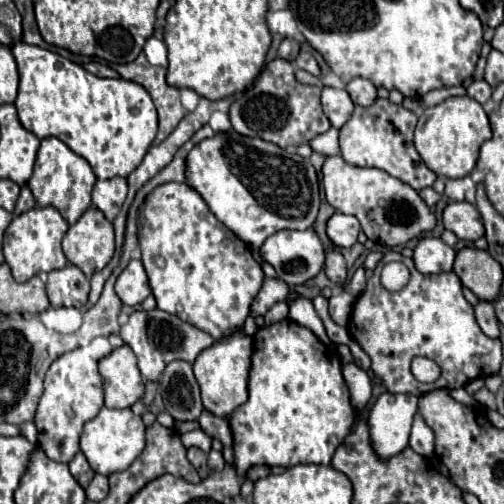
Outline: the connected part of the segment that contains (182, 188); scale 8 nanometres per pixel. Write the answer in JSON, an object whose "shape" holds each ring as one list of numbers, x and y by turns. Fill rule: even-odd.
{"shape":[[164,183,146,197,138,211,138,221,142,263,148,273,152,295,156,297,158,307,198,327,214,339,224,337,228,329,242,329,250,305,264,281,264,273,254,261,248,245,214,217,204,199,188,183],[158,257,164,261,164,267,156,265]]}

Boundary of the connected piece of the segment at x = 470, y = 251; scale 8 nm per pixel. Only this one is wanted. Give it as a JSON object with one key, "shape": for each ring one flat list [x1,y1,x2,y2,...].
{"shape":[[464,247,456,253,454,273,460,277,462,285,482,301,494,301,500,295,502,267,488,251]]}

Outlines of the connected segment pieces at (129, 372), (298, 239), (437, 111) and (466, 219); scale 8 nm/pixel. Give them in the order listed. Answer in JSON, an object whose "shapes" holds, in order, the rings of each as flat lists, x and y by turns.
{"shapes":[[[128,345,116,347,110,355,102,357,98,367,104,383,104,405,110,409,124,409,142,399,144,381,136,365,136,355]],[[306,229,306,231,276,231,274,235,270,235,262,247,260,247,260,255,264,261,268,261,274,269,276,275,282,281,288,281,288,285,302,285,304,281,312,279,318,275,318,271,324,265,324,249,322,243,316,235,314,229]],[[450,97,436,107,424,109,414,131,414,147,420,153,424,165,436,175,444,177,466,177,476,167,478,151,484,141,492,137,488,115,478,101,472,97]],[[466,201,448,203,444,209,444,227,462,241,476,241,484,237,484,225,478,209]]]}

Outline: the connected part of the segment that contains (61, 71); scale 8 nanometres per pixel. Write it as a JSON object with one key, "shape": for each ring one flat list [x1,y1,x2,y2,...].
{"shape":[[16,43,12,45,12,53,18,63,18,73,20,73,20,85,18,85,18,97,14,101,18,109,20,123,24,129,32,131,38,139,44,137,60,137,74,153,84,157,90,167,94,169,98,179,108,179,108,177,128,177,144,159,150,143,156,137,158,131,158,115,156,107,148,95,148,91,134,81,128,79,106,79,106,77,96,77,88,73,84,67,72,63,70,59,52,53,48,49,42,49,38,45,28,45,28,43]]}

